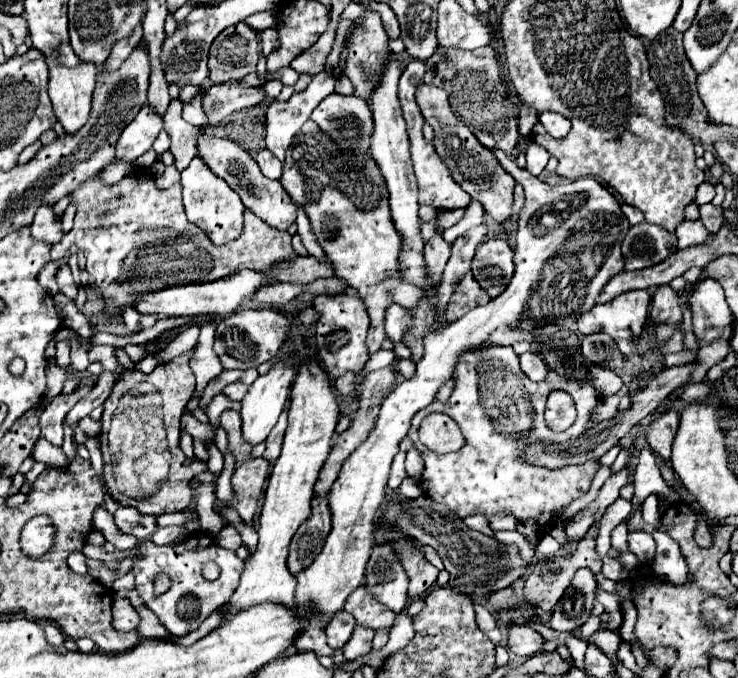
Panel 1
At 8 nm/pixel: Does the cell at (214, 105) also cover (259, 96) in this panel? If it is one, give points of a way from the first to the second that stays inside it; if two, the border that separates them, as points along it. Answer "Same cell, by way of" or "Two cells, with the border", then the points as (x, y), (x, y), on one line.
Same cell, by way of (237, 102)

